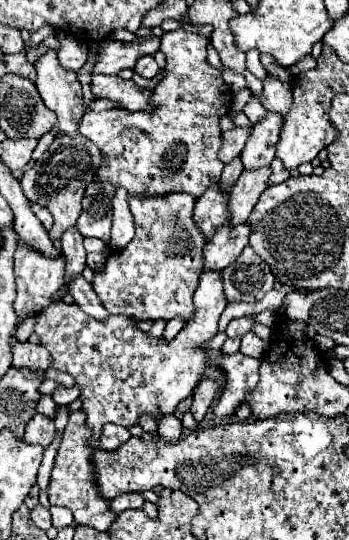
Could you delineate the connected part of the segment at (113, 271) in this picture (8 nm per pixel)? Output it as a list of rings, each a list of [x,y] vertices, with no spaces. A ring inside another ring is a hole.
[[[171,193],[155,199],[139,199],[129,195],[129,207],[135,217],[135,237],[131,243],[107,257],[105,269],[93,275],[93,289],[101,299],[103,307],[111,315],[131,315],[137,319],[171,319],[181,315],[185,321],[193,317],[193,293],[199,285],[203,269],[203,245],[205,237],[193,221],[195,197],[187,193]]]

